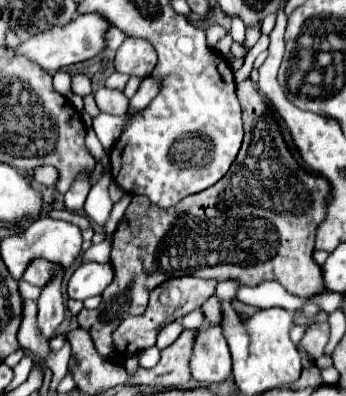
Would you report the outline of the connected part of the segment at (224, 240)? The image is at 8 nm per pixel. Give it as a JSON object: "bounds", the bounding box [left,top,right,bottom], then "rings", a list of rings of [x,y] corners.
{"bounds":[79,80,329,356],"rings":[[[253,80],[237,84],[237,98],[243,108],[243,128],[245,140],[239,150],[237,160],[233,162],[231,170],[211,188],[191,194],[183,198],[177,206],[159,208],[149,198],[133,196],[129,208],[125,210],[111,244],[111,266],[115,278],[111,286],[101,294],[101,304],[95,310],[83,308],[79,312],[79,326],[85,328],[99,354],[113,356],[115,344],[111,332],[115,326],[129,314],[143,314],[147,308],[149,292],[163,284],[169,278],[179,276],[199,276],[199,278],[215,278],[225,280],[233,278],[247,286],[257,286],[257,282],[275,280],[279,282],[289,294],[299,298],[307,298],[309,294],[317,294],[323,290],[323,276],[319,264],[313,260],[313,244],[315,244],[315,230],[323,216],[327,214],[327,194],[329,182],[323,176],[313,176],[305,168],[301,168],[295,158],[291,156],[281,128],[273,118],[273,112],[267,108],[263,96],[255,88]]]}

